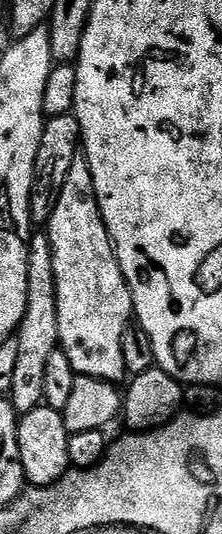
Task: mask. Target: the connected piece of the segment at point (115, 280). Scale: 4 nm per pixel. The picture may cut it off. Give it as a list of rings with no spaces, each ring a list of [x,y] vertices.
[[[83,154],[70,162],[66,182],[62,182],[48,216],[46,235],[52,248],[59,351],[70,358],[70,366],[78,376],[123,381],[122,334],[134,316],[132,295],[112,249],[94,194],[94,178]]]

